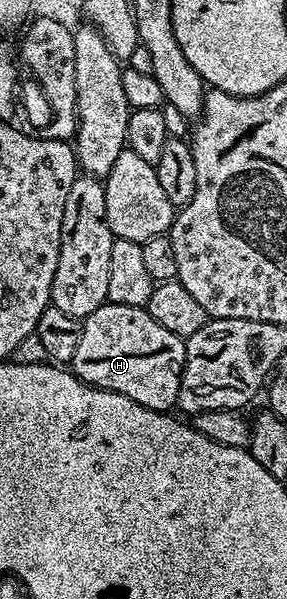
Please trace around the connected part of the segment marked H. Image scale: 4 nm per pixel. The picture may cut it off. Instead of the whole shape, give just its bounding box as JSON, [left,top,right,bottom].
[69,301,185,412]

